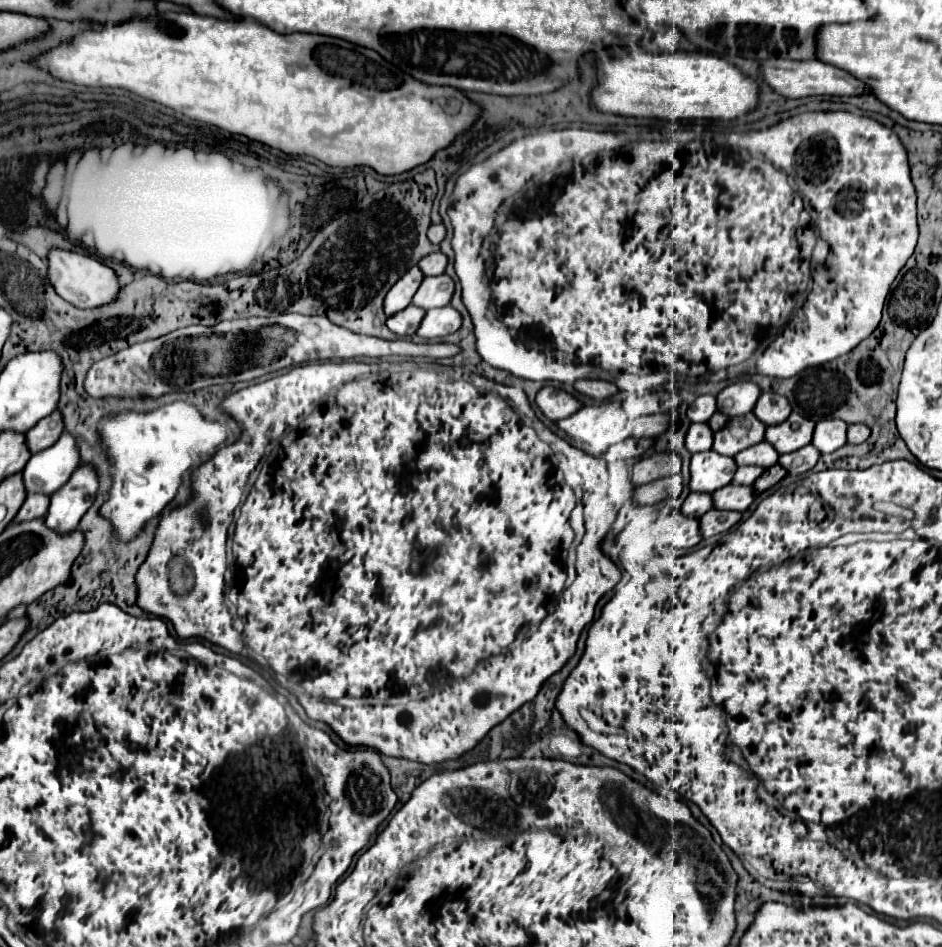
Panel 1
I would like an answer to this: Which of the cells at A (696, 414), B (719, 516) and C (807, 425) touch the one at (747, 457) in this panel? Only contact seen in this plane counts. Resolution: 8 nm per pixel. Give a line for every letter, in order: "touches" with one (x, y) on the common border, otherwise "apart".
A: apart
B: apart
C: touches (772, 446)

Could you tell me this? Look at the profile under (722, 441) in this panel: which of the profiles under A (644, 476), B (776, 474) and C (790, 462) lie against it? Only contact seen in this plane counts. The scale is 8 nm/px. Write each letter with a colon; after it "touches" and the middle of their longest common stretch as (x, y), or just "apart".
A: apart
B: apart
C: apart

